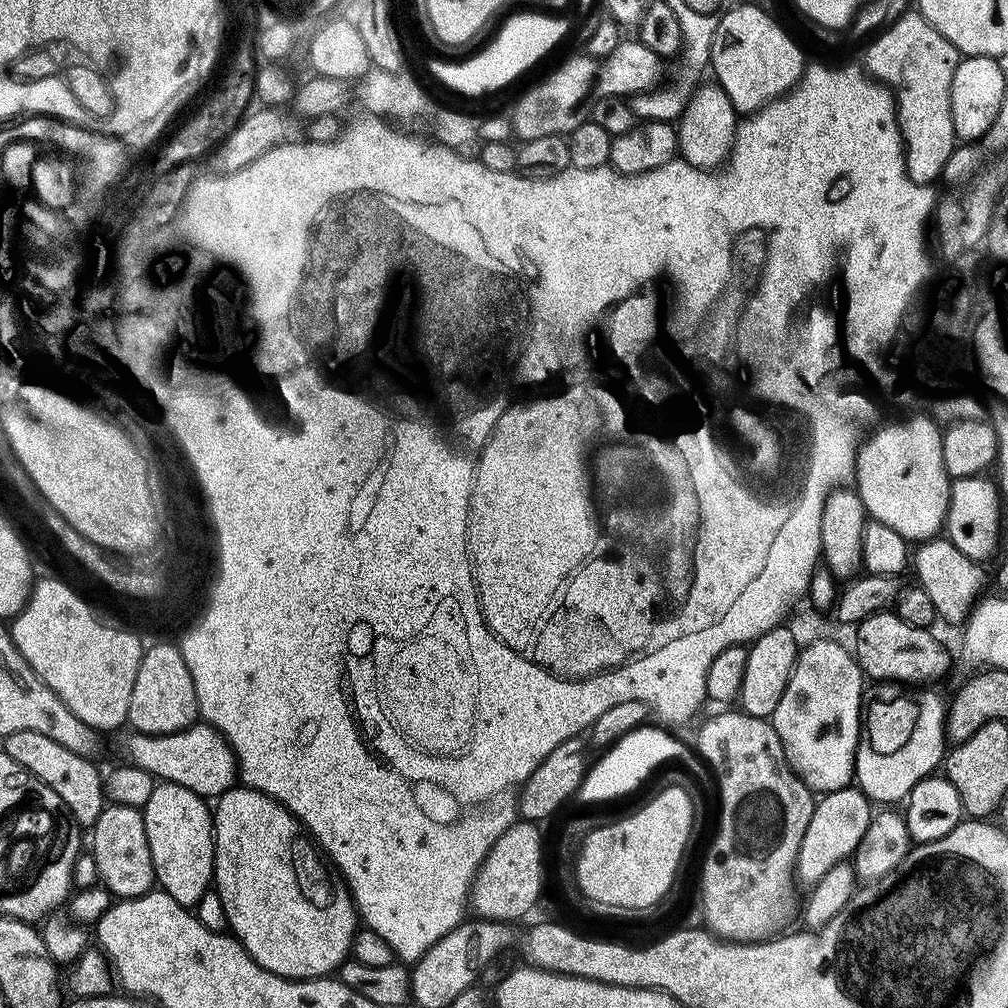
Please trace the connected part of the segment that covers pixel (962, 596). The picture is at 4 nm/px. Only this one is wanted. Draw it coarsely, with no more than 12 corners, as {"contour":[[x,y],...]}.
{"contour":[[944,536],[912,552],[937,617],[961,625],[984,580]]}

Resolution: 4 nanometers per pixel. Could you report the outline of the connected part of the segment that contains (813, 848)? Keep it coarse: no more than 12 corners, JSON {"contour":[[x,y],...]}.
{"contour":[[859,786],[823,793],[795,871],[821,880],[855,853],[873,801]]}

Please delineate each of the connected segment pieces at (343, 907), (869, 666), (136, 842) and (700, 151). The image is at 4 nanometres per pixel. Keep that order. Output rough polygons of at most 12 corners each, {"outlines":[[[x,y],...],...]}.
{"outlines":[[[257,788],[215,801],[231,935],[286,980],[349,959],[358,913]],[[892,610],[855,627],[867,679],[928,686],[952,662],[931,629]],[[109,803],[91,825],[99,883],[153,891],[141,809]],[[701,83],[676,124],[679,159],[727,164],[738,113],[726,90]]]}

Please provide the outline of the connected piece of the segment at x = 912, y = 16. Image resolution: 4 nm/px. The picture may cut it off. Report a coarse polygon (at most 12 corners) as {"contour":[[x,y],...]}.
{"contour":[[901,11],[866,68],[895,95],[918,186],[958,147],[950,86],[962,54]]}

